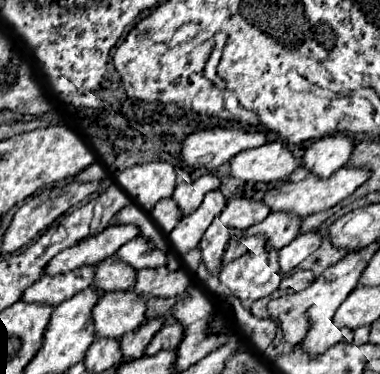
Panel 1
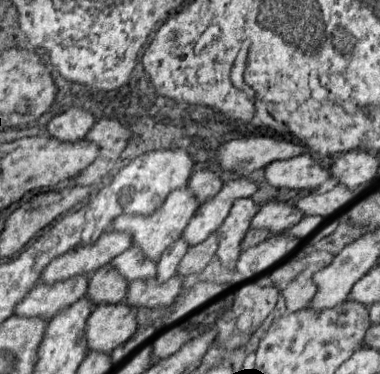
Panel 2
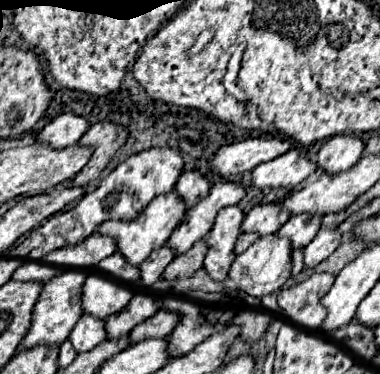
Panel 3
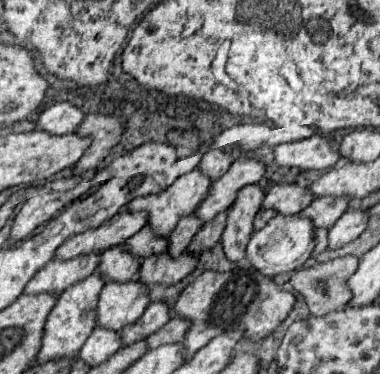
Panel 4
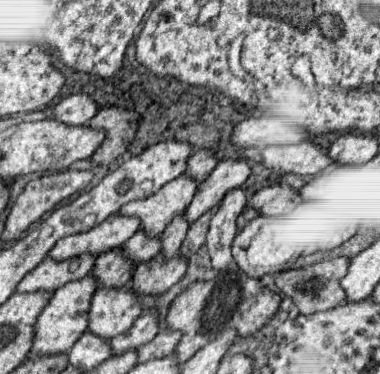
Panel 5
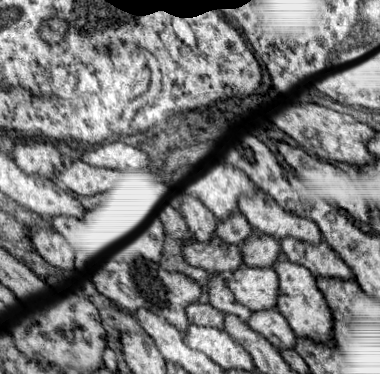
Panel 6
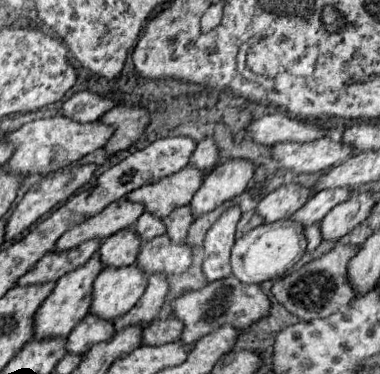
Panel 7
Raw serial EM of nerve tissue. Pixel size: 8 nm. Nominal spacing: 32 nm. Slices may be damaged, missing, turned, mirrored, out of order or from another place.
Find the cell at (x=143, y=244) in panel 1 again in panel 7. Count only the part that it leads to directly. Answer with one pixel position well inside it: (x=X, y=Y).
(x=150, y=225)

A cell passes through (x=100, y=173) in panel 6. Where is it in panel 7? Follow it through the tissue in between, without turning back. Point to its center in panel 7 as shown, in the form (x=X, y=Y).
(x=319, y=156)

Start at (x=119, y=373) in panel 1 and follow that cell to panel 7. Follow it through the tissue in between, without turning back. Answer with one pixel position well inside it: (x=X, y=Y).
(x=143, y=364)

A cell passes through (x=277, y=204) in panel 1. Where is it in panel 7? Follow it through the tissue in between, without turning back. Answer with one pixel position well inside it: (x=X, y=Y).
(x=361, y=169)

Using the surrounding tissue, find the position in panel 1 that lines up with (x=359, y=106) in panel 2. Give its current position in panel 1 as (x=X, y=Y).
(x=337, y=91)

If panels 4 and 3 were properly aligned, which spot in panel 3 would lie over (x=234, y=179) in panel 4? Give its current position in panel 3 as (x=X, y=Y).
(x=213, y=201)

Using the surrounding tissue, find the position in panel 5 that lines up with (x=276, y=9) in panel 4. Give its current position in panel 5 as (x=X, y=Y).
(x=291, y=5)

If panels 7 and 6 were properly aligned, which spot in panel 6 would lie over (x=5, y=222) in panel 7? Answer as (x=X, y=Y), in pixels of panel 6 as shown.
(x=368, y=205)

